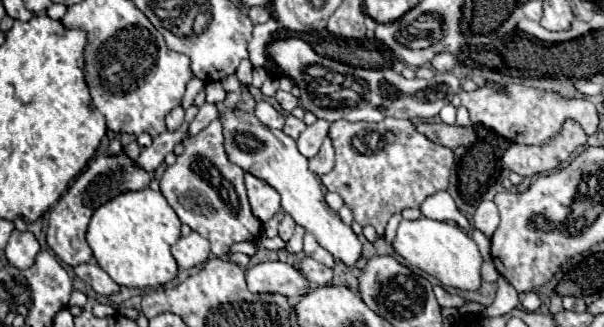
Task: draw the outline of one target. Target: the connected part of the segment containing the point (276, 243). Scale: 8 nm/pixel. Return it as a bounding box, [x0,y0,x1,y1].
[257,236,286,251]

